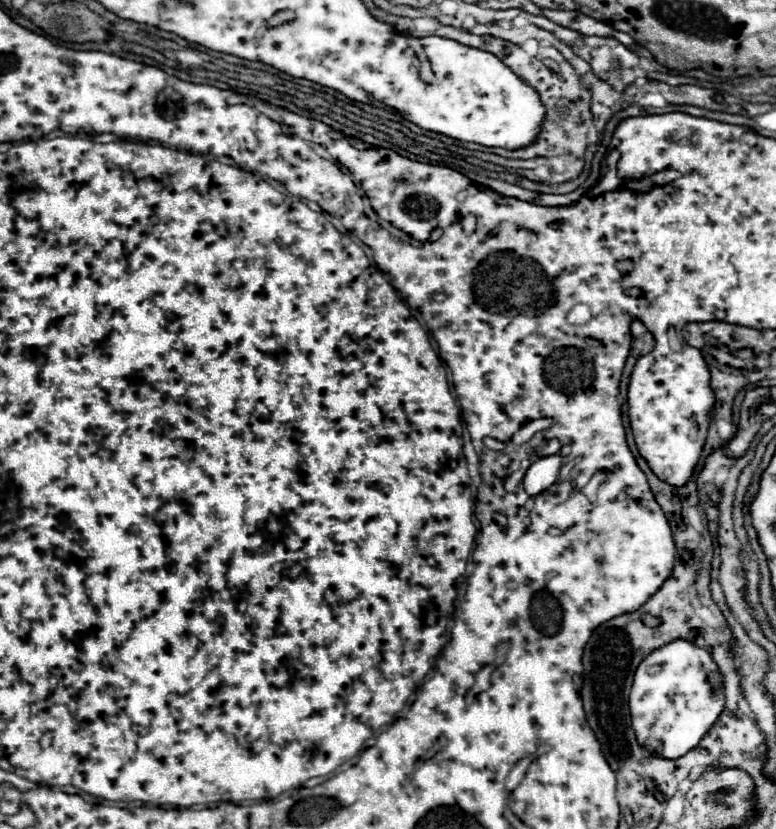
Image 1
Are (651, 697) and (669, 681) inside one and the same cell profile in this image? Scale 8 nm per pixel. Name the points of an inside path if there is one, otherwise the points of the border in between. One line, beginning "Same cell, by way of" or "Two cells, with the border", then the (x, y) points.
Same cell, by way of (660, 689)

